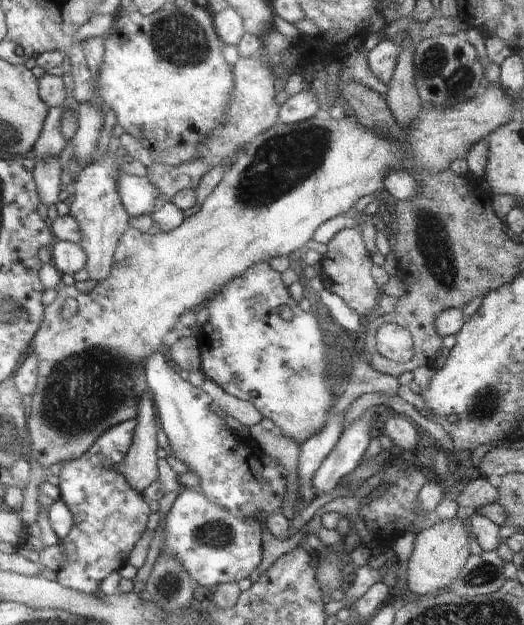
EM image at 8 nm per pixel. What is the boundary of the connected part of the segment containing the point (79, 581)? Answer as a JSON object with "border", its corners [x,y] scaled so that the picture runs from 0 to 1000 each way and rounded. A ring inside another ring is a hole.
{"border":[[[260,670],[239,672],[239,677],[208,685],[162,730],[120,739],[113,781],[143,829],[143,845],[118,866],[132,883],[132,906],[111,915],[111,930],[122,938],[181,950],[204,918],[242,904],[254,874],[277,848],[288,819],[284,810],[271,790],[261,790],[242,774],[239,758],[216,749],[242,733],[260,683]]]}

